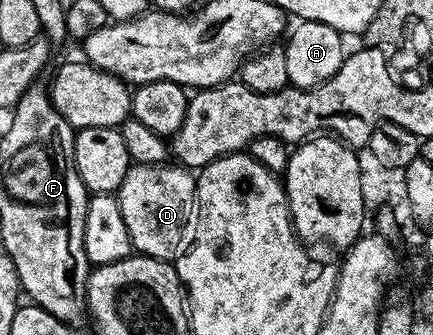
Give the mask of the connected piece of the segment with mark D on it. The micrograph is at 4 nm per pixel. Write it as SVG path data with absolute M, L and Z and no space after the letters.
M170 162L134 164L116 195L120 214L124 214L124 226L128 226L130 247L135 253L174 262L194 245L198 213L196 176L191 169Z

